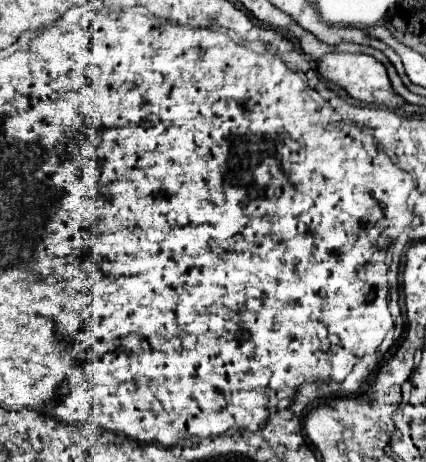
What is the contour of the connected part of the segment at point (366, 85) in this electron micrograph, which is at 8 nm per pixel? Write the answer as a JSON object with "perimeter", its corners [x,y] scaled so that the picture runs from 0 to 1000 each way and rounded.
{"perimeter":[[[779,113],[770,121],[761,121],[761,130],[746,134],[746,152],[756,160],[756,169],[793,182],[798,190],[808,190],[817,199],[822,212],[840,216],[840,221],[859,221],[859,225],[883,225],[883,229],[911,229],[911,234],[958,234],[958,221],[948,221],[925,195],[920,182],[911,173],[906,147],[878,130],[873,121],[859,117],[798,117],[798,113]]]}

